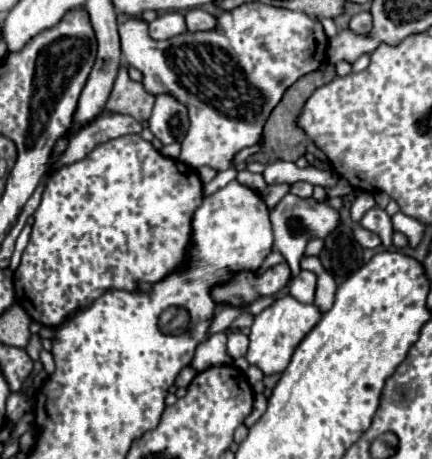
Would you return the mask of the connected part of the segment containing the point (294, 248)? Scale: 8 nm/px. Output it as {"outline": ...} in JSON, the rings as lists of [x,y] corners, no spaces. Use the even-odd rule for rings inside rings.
{"outline":[[[287,193],[277,207],[271,211],[271,223],[273,223],[273,235],[275,235],[275,249],[285,257],[289,263],[293,275],[297,275],[299,269],[299,259],[305,251],[305,245],[311,237],[321,237],[325,239],[337,225],[339,225],[339,213],[329,207],[329,203],[315,203],[315,199],[301,199],[293,193]]]}

